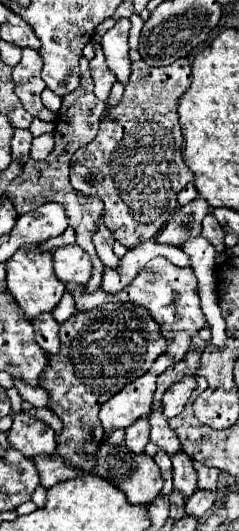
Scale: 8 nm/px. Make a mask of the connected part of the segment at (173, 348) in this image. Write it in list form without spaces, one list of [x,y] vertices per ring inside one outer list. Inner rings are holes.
[[[153,258],[145,264],[145,268],[135,276],[135,280],[125,286],[117,294],[107,294],[105,290],[97,288],[95,292],[87,292],[81,284],[67,284],[67,292],[75,298],[77,310],[93,310],[107,302],[135,302],[151,312],[155,322],[161,326],[161,334],[167,338],[167,354],[175,358],[177,362],[187,354],[189,342],[193,334],[197,334],[205,326],[205,316],[199,306],[199,294],[197,294],[197,278],[191,268],[179,268],[167,258]]]

